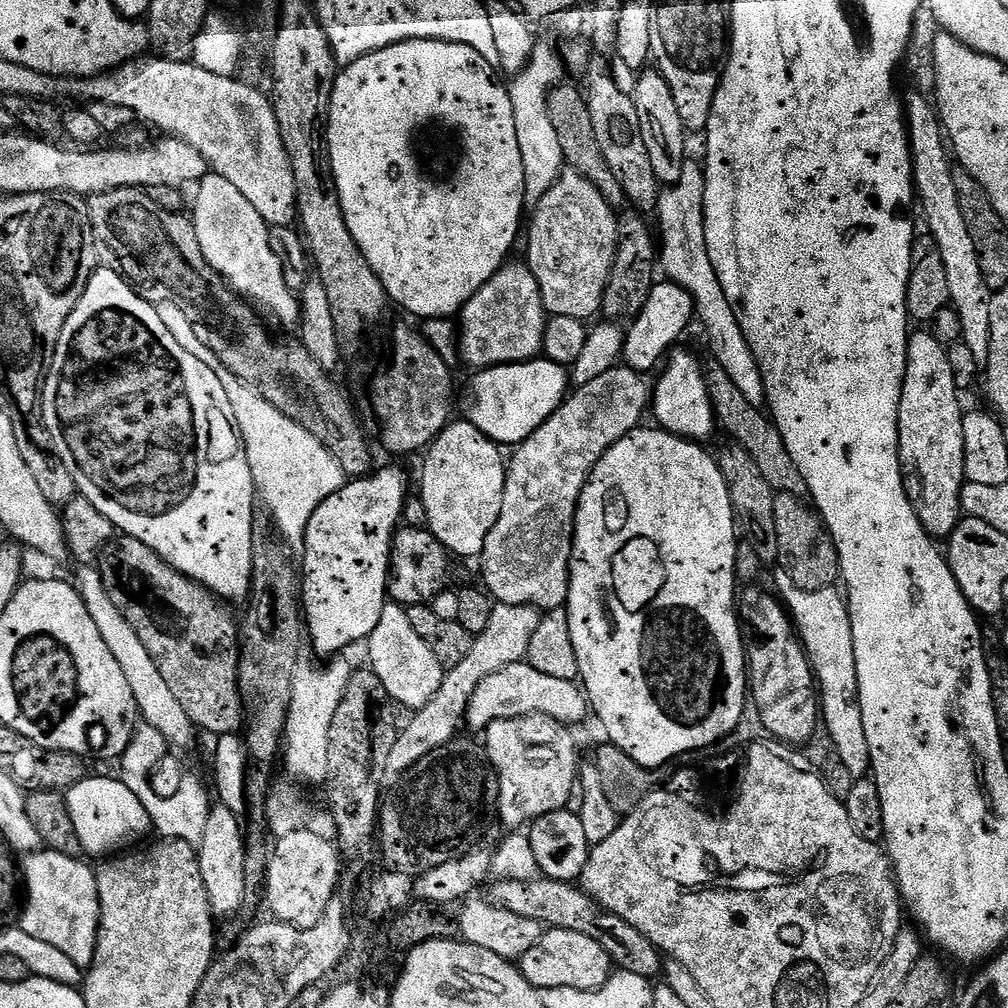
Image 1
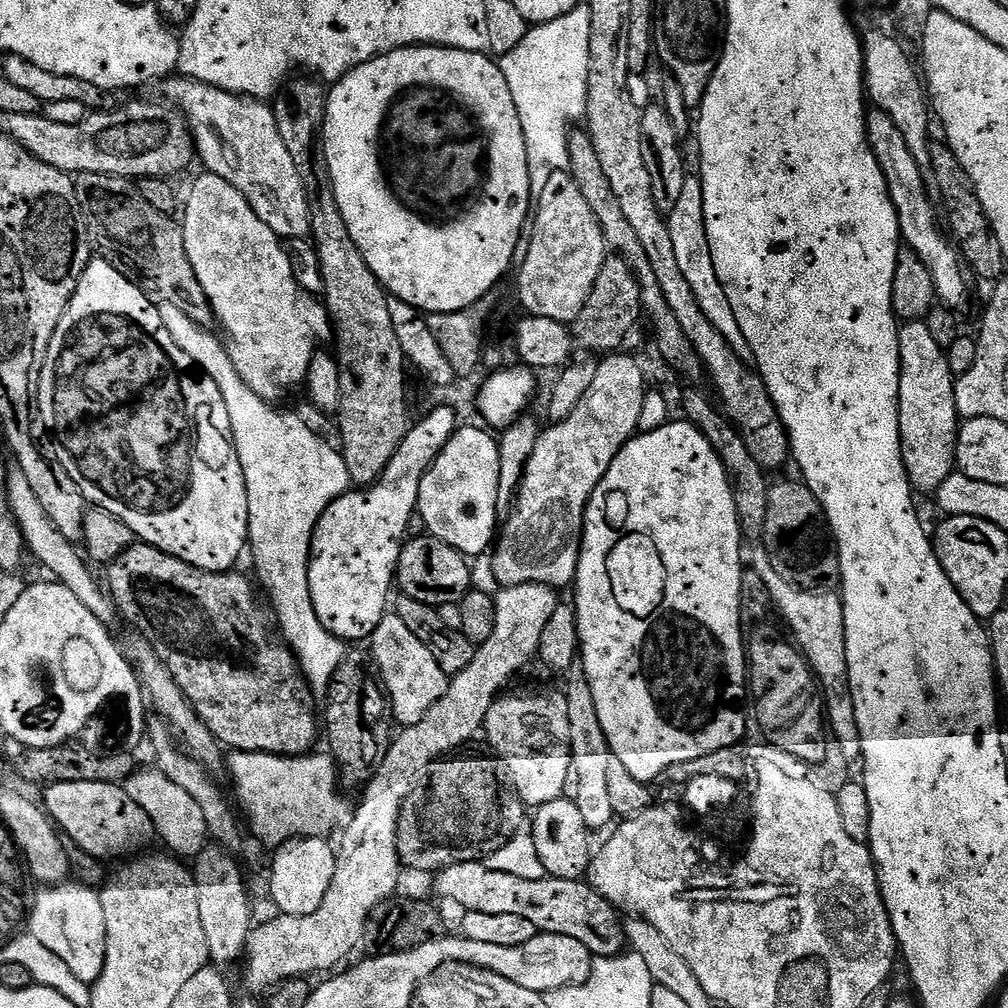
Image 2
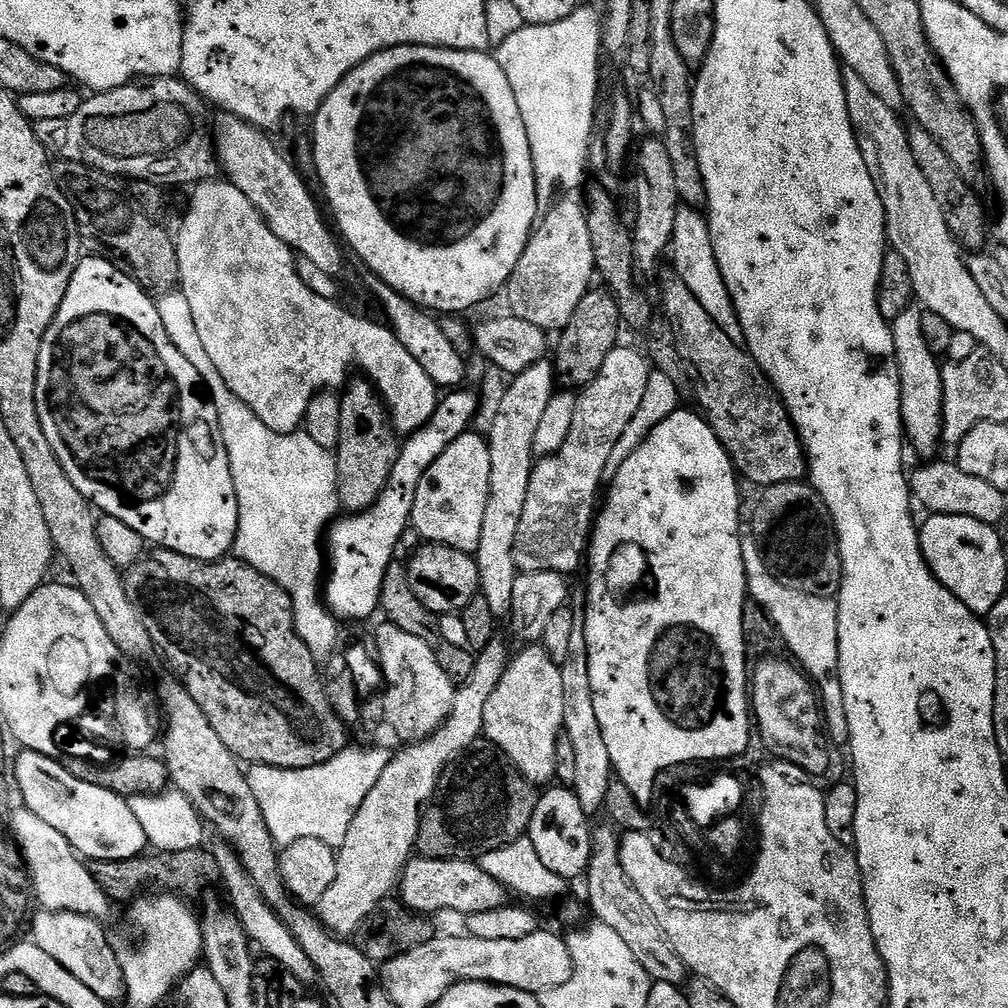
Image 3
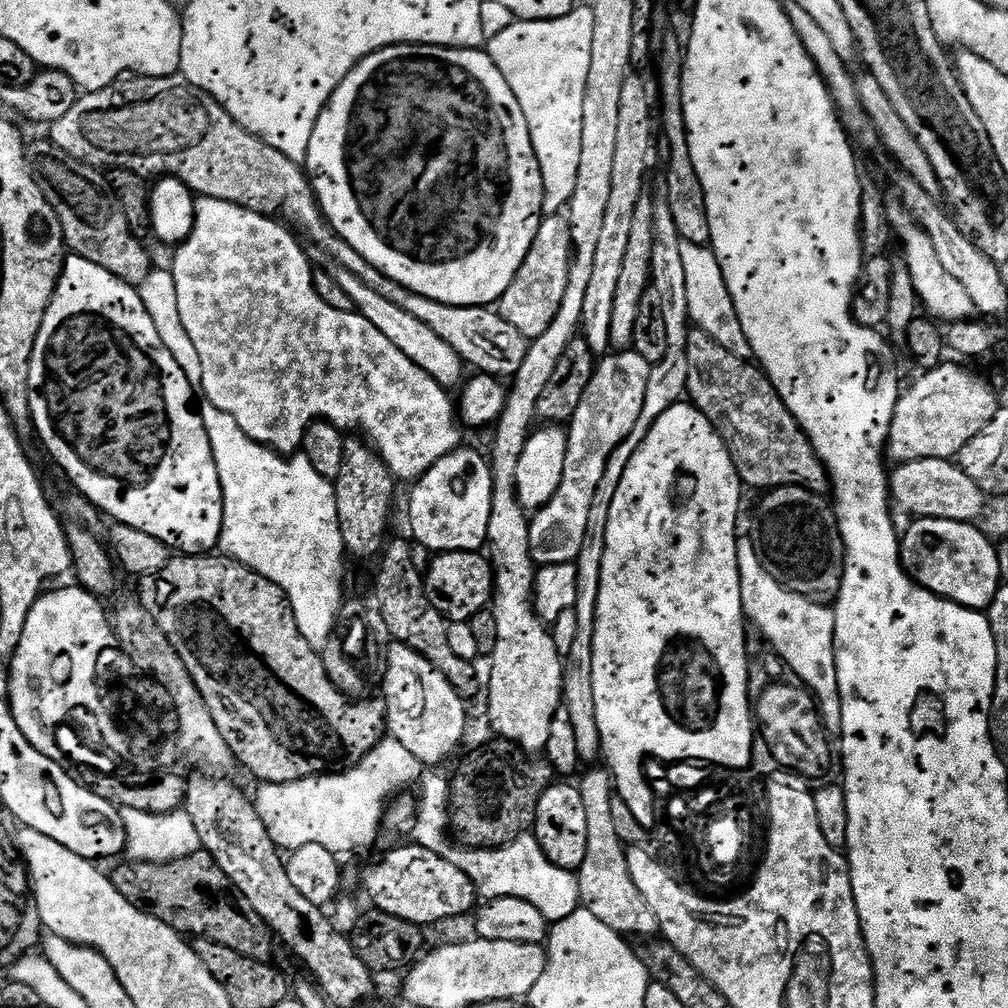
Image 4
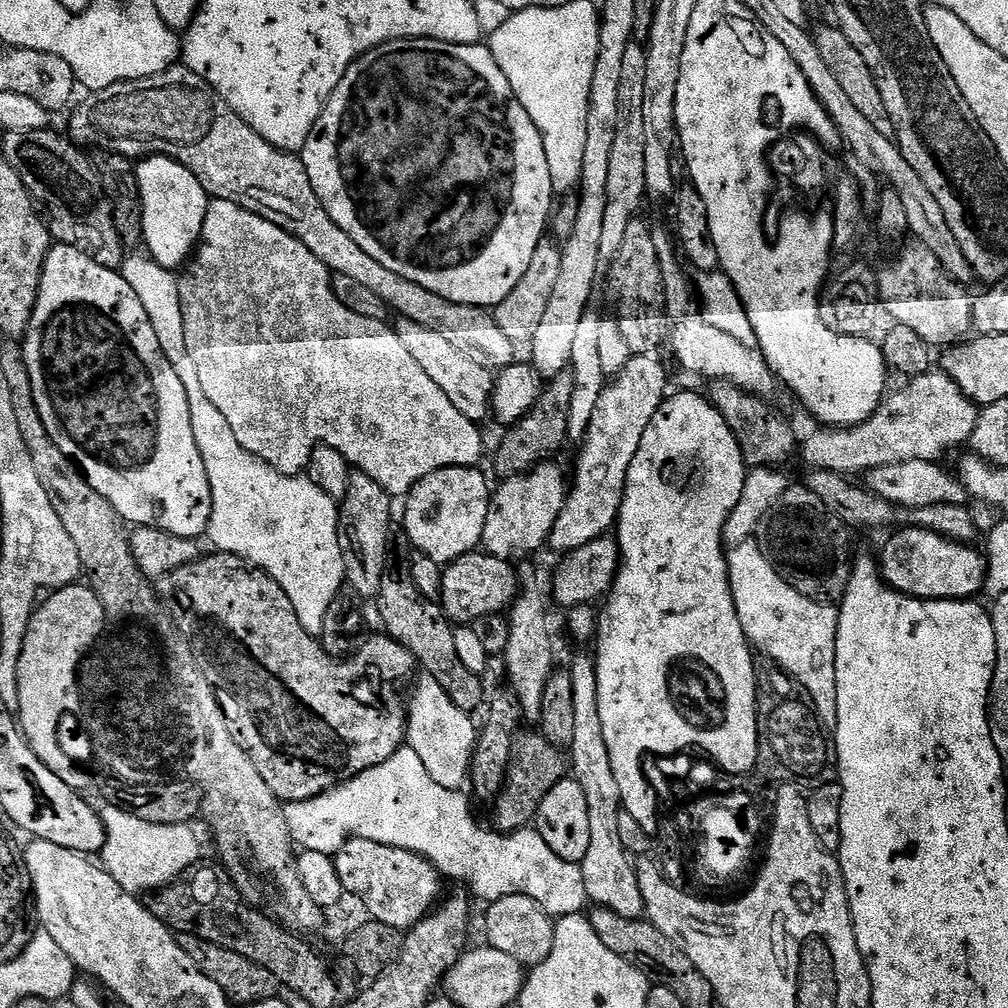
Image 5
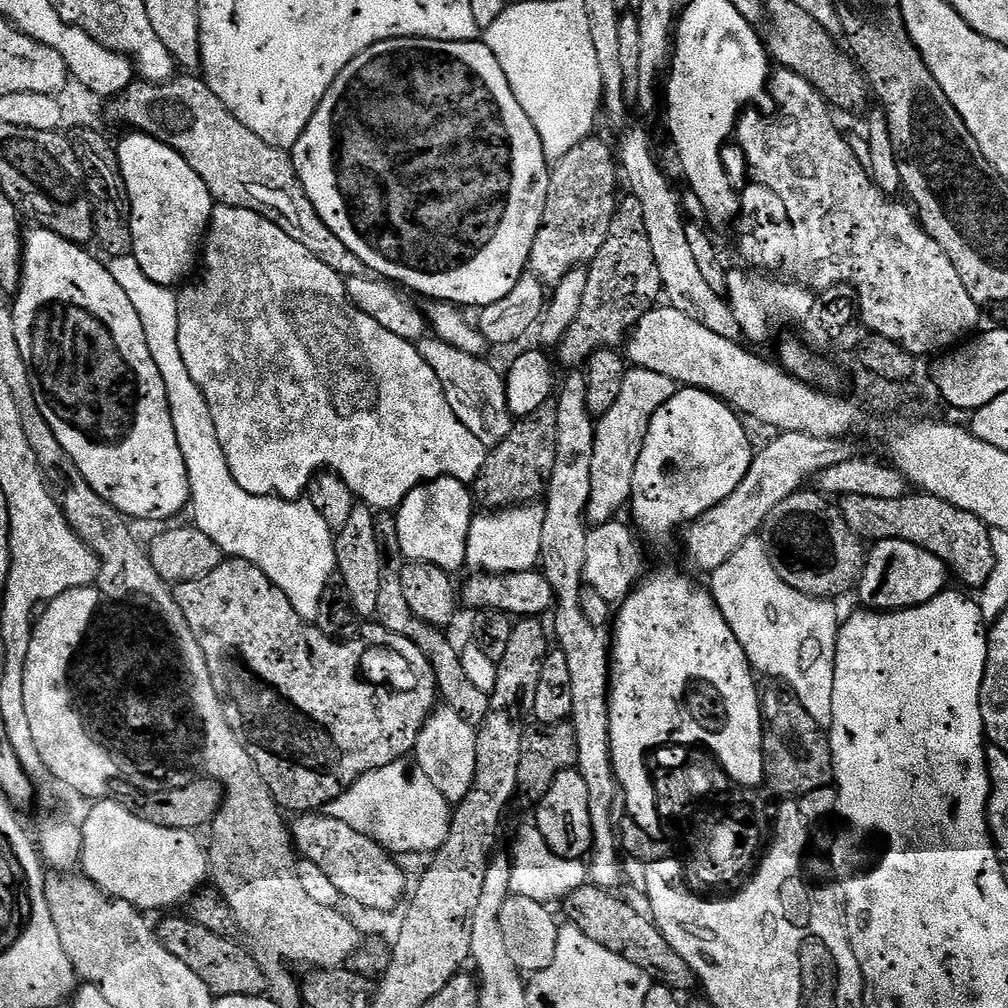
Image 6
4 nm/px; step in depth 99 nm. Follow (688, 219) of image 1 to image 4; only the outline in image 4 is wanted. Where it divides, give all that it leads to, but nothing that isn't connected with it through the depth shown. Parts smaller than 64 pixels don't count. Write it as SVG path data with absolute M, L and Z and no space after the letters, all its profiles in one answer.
M683 241L682 267L686 273L689 321L697 329L710 334L720 346L726 346L730 354L743 360L752 360L750 342L742 331L742 322L738 322L738 310L734 310L734 298L730 298L730 290L726 290L726 278L722 278L722 266L718 266L718 258L712 253L711 247L708 244Z

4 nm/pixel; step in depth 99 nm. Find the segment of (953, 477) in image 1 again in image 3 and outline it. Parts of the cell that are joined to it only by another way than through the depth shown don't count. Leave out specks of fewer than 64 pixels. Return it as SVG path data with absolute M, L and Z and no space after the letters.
M909 306L906 310L902 310L902 314L898 314L898 318L891 321L892 333L894 334L894 350L896 351L896 361L898 362L898 378L900 379L900 413L904 419L904 434L907 443L921 456L921 461L928 462L933 459L932 456L939 448L942 448L942 437L944 435L944 391L942 390L942 364L938 357L930 350L930 346L926 346L926 338L922 334L922 312L919 307Z

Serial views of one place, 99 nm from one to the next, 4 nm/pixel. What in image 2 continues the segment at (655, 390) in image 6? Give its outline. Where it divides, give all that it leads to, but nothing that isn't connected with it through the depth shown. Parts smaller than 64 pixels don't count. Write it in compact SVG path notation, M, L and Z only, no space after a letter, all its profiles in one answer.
M608 354L600 360L598 366L598 374L594 378L594 382L590 386L590 390L586 390L586 394L582 394L582 398L578 402L578 406L574 406L574 414L570 414L570 418L553 423L552 428L545 427L540 433L538 442L534 446L534 450L530 454L530 462L526 462L524 467L524 477L520 483L520 490L516 493L516 499L512 505L512 511L507 513L505 522L499 529L498 535L494 541L494 551L492 556L492 576L497 580L497 585L509 588L510 586L522 586L523 584L549 584L551 588L563 590L564 587L571 585L576 578L576 567L580 561L580 543L584 537L584 511L588 508L590 498L594 494L594 490L598 486L598 482L602 482L602 478L606 474L606 470L610 470L610 462L614 462L614 458L618 454L618 450L622 450L622 446L626 446L626 442L631 440L638 432L638 418L642 418L642 402L644 401L644 393L646 385L644 385L644 372L640 369L640 364L632 356L620 356L621 354Z

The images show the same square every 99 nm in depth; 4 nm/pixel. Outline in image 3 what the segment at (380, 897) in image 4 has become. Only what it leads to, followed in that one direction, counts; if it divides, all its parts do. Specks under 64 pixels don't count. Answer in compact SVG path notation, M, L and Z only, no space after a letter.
M421 855L410 859L405 866L398 885L398 896L414 912L433 914L445 908L448 912L461 912L464 918L486 910L498 910L510 900L508 889L498 882L498 878L490 878L479 863L471 860L435 860Z

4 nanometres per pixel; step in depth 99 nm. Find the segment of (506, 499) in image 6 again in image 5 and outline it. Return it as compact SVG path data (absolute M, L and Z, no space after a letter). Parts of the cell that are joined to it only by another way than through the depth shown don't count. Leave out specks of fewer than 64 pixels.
M571 371L559 372L540 389L540 396L518 423L511 425L496 452L496 472L500 478L519 476L531 472L537 464L547 461L568 440L570 422L570 397L574 394Z

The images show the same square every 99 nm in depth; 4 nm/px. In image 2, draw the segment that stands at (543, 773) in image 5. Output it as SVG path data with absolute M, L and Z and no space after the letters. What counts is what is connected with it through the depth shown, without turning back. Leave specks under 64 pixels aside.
M457 750L433 762L406 798L398 818L397 834L397 854L405 869L435 874L466 862L484 862L494 850L502 850L506 842L521 835L523 828L520 827L526 824L526 806L512 788L504 761L492 754L483 756L480 752L468 751Z

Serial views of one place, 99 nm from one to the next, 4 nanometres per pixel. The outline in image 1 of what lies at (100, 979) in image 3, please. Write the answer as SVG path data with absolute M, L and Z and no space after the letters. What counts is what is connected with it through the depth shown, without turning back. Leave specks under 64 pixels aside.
M47 850L27 853L23 860L22 884L28 887L28 905L24 908L24 917L18 920L19 928L33 938L39 938L49 946L62 950L62 954L66 954L66 958L70 958L70 962L77 964L81 970L91 968L100 929L100 899L93 865L83 864L83 859L75 856Z

